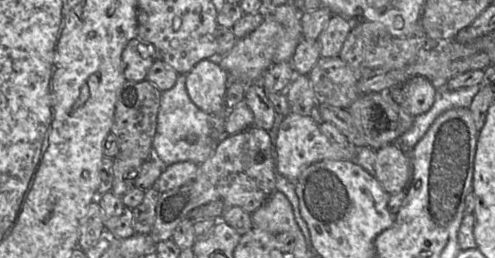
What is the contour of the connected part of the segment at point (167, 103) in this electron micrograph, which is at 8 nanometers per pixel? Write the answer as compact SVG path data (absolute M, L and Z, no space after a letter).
M179 74L173 87L162 92L153 140L153 156L164 166L190 161L202 164L226 136L225 116L214 116L197 107L186 90L186 74Z

